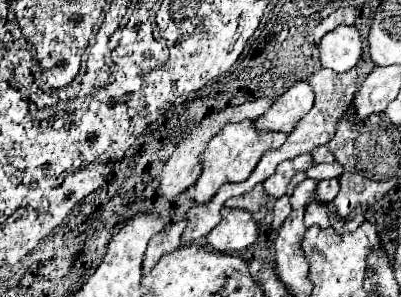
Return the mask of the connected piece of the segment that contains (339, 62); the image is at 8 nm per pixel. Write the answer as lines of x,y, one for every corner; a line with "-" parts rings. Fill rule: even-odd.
338,26
326,34
320,44
320,60
324,68
346,72
362,60
362,36
356,26

